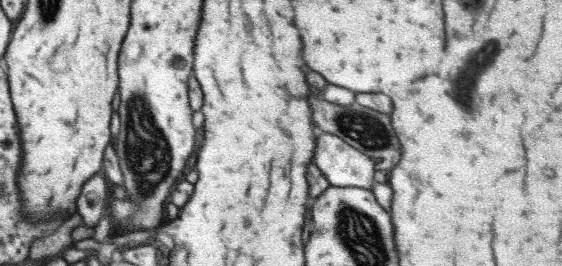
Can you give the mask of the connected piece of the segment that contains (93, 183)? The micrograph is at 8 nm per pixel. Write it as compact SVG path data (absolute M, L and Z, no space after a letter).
M99 173L82 184L76 200L76 212L82 216L85 228L95 229L101 218L109 214L107 208L110 197L105 179Z

